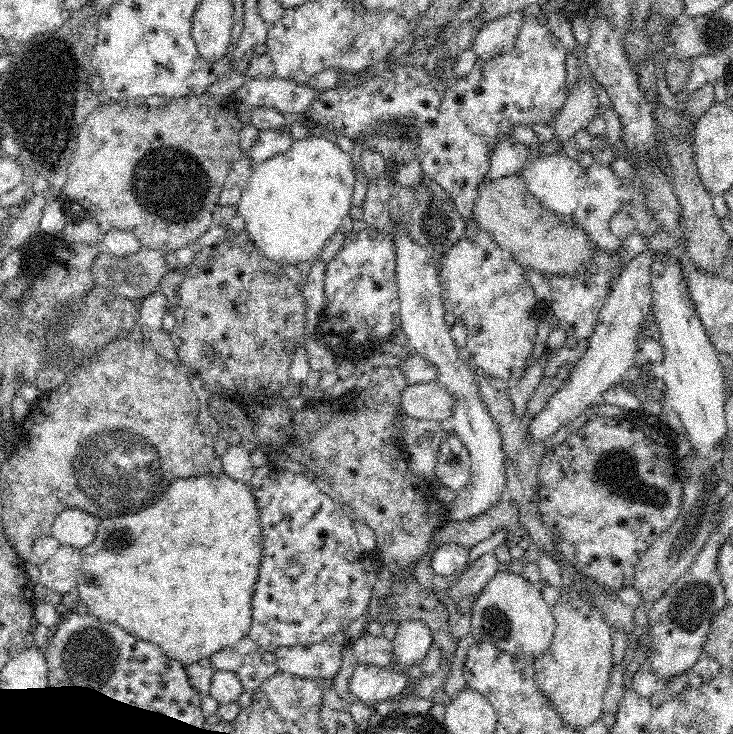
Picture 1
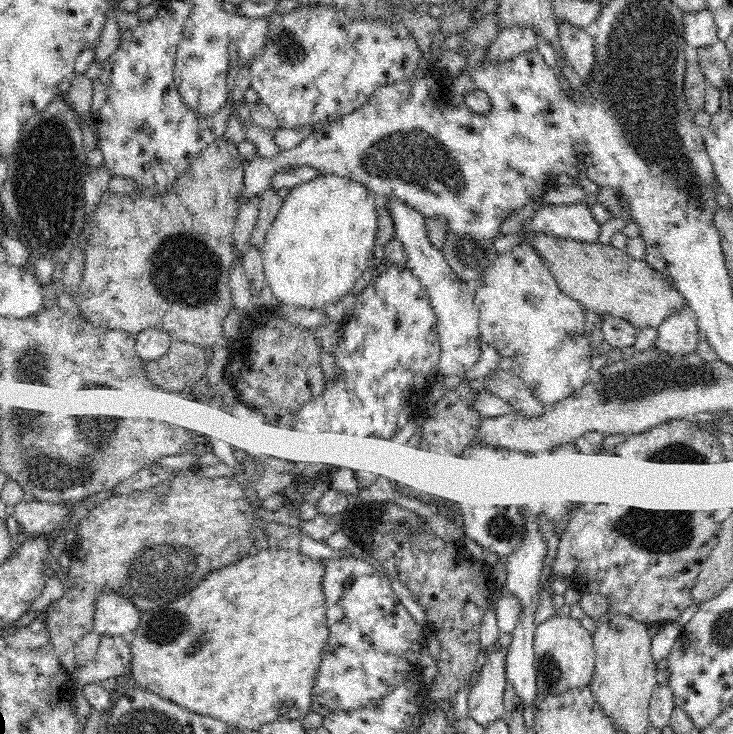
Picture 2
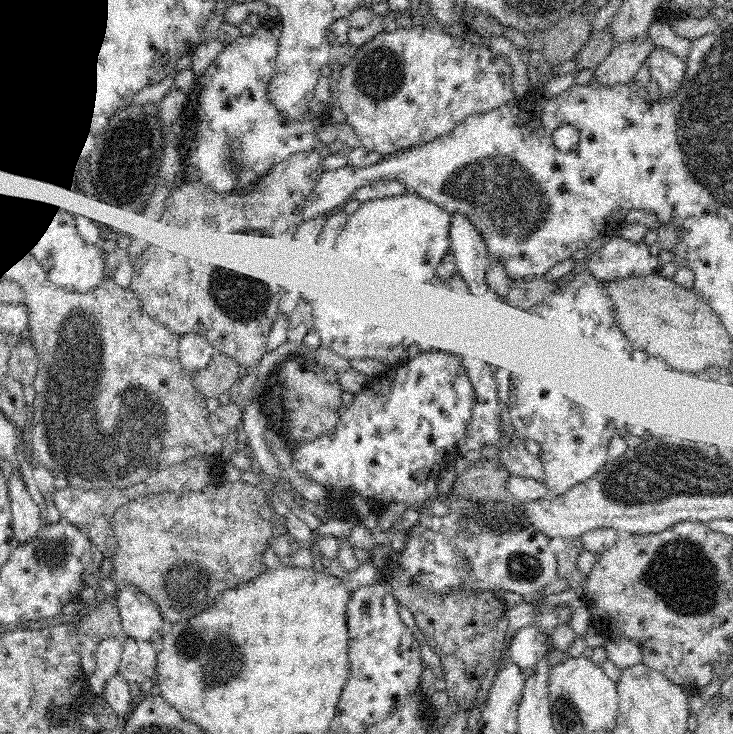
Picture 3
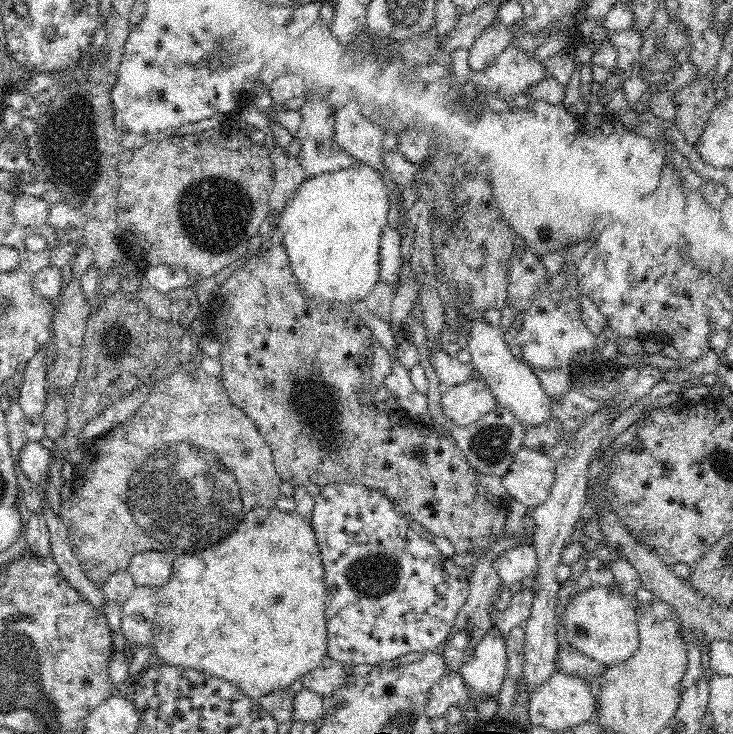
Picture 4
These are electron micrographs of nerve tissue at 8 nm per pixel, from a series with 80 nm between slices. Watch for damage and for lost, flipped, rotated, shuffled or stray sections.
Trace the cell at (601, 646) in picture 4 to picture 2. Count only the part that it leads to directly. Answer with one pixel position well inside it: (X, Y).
(565, 658)

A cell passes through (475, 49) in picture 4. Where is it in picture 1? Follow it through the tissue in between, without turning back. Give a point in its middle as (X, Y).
(497, 38)

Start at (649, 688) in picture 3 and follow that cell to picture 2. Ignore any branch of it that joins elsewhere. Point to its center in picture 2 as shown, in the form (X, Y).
(624, 677)

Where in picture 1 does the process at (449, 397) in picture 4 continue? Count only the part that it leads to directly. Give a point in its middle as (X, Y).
(424, 401)

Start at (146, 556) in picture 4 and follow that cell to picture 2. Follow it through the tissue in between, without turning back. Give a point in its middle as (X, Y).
(116, 617)

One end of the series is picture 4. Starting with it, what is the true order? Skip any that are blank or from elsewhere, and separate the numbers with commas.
4, 1, 2, 3

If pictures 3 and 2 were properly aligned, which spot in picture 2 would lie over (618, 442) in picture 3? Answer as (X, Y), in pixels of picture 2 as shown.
(602, 351)

